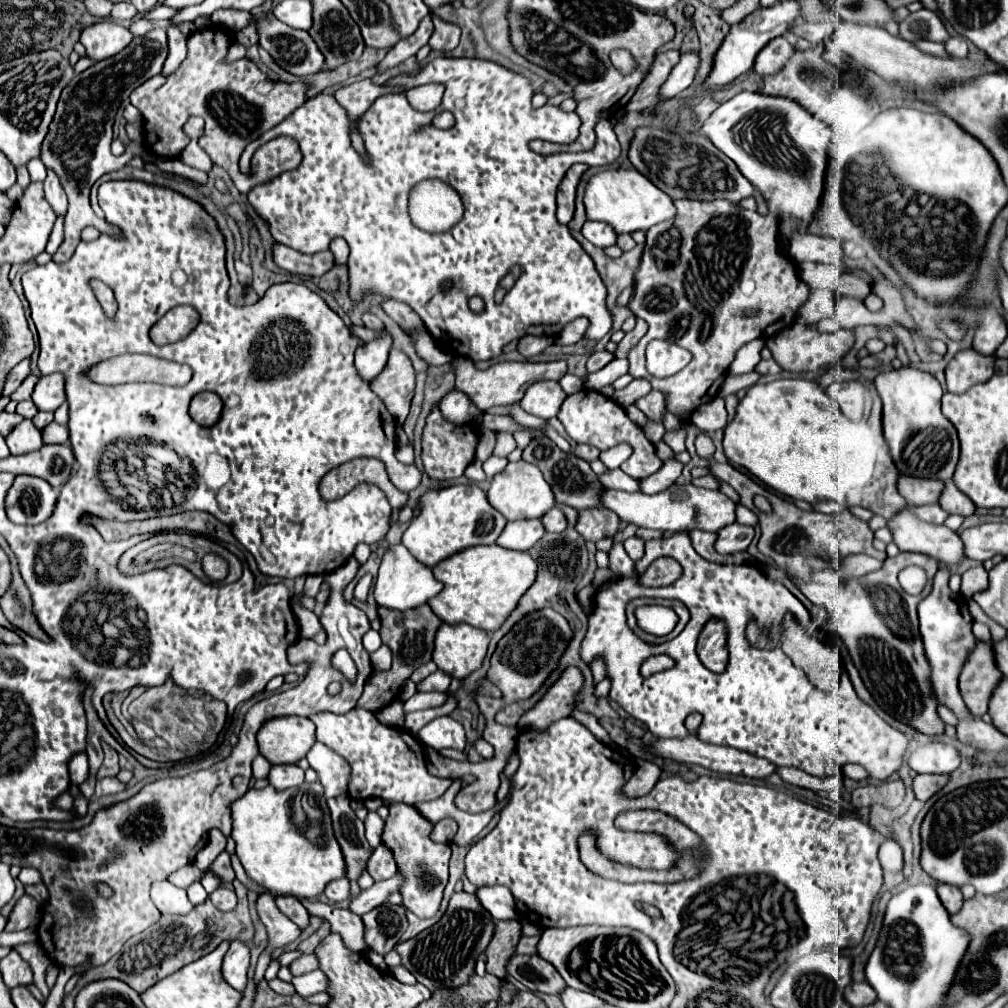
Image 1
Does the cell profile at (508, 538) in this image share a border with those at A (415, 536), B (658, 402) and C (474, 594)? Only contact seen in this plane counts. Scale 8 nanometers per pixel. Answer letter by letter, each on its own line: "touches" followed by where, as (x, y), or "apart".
A: touches (501, 531)
B: apart
C: touches (510, 548)

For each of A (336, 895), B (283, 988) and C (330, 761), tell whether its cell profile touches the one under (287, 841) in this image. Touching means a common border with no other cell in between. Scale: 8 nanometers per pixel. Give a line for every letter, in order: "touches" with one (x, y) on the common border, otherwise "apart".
A: touches (332, 881)
B: apart
C: touches (323, 789)

